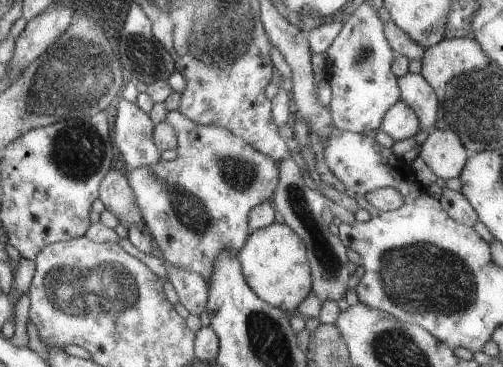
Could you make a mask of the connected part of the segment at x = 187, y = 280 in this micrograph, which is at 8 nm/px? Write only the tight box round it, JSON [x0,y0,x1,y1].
[173,266,208,316]

